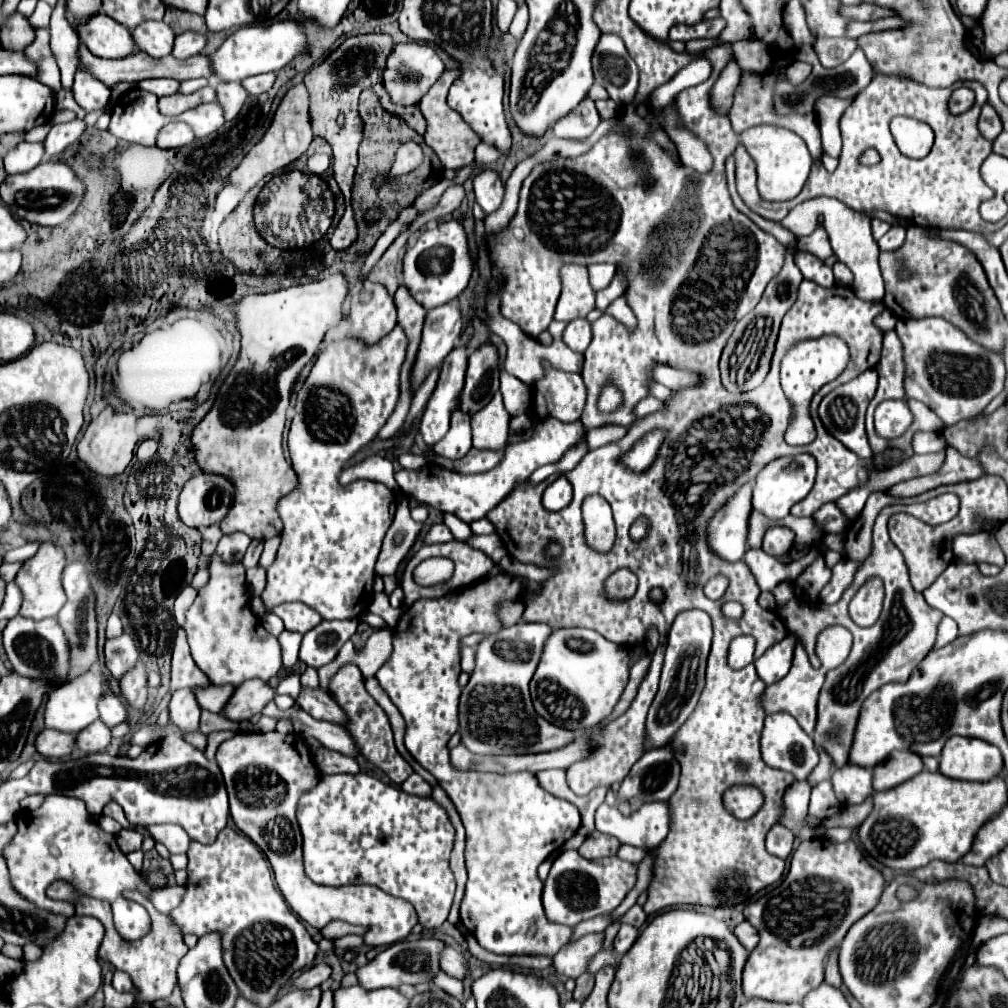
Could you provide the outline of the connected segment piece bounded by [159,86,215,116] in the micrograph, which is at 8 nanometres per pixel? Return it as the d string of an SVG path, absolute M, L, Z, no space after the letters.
M205 86L197 92L191 92L191 94L171 94L171 96L165 96L165 98L159 98L159 110L161 114L165 116L177 116L189 108L195 108L203 102L213 102L215 100L215 90L211 86Z

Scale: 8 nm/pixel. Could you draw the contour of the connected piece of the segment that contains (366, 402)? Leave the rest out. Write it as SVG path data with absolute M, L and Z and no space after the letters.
M401 326L373 346L343 338L319 352L311 374L297 390L289 454L299 474L299 486L279 502L285 528L261 594L267 612L283 602L303 602L325 620L347 620L371 606L373 568L383 536L393 522L395 498L383 484L368 480L341 486L337 474L351 454L377 436L393 412L405 348L407 338Z

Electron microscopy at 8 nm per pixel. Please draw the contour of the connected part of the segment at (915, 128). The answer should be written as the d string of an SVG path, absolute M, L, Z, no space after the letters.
M897 116L890 122L890 131L899 150L909 158L925 158L933 144L933 130L926 123L906 123L906 117Z

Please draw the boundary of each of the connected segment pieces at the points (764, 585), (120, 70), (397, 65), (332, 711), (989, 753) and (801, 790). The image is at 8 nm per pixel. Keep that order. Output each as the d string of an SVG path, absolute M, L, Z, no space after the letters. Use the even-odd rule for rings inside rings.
M812 547L803 560L781 564L777 558L765 554L761 548L753 550L749 548L743 562L749 566L749 570L755 574L755 580L763 592L771 592L779 582L787 580L787 576L799 576L816 558L817 550ZM813 550L813 552L811 552Z
M81 44L79 48L79 68L89 70L95 78L99 78L103 84L113 86L117 82L141 82L147 78L175 78L175 80L189 80L189 78L213 78L213 72L209 70L209 56L207 54L197 54L193 58L185 58L185 60L175 60L175 58L149 58L149 54L137 50L137 54L129 54L129 58L115 58L115 60L105 60L105 58L97 58L93 56L87 46Z
M405 42L395 44L393 54L389 54L385 64L385 76L383 86L391 96L391 102L401 106L413 106L419 104L419 100L427 94L427 90L437 82L437 78L443 74L443 62L435 54L435 50L425 42Z
M303 688L299 698L297 698L297 704L307 714L311 714L313 718L321 718L321 720L327 720L327 722L337 722L341 726L349 724L349 718L345 714L345 710L341 710L341 706L337 706L337 702L333 698L329 698L329 694L319 690L319 688L317 690Z
M953 736L939 754L939 772L971 782L987 782L1003 770L1003 756L997 746L979 740Z
M807 780L795 782L793 786L787 789L785 794L785 818L783 818L783 826L791 828L795 836L799 836L801 840L809 840L815 838L817 834L805 824L807 820L807 806L809 806L809 794L811 794L811 784Z

